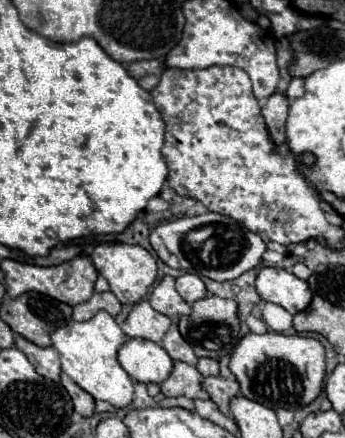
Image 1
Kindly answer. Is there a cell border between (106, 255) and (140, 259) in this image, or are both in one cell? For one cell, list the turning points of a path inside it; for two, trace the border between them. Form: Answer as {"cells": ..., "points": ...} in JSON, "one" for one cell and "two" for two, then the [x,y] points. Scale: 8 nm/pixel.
{"cells":"one","points":[[116,258],[127,250]]}

